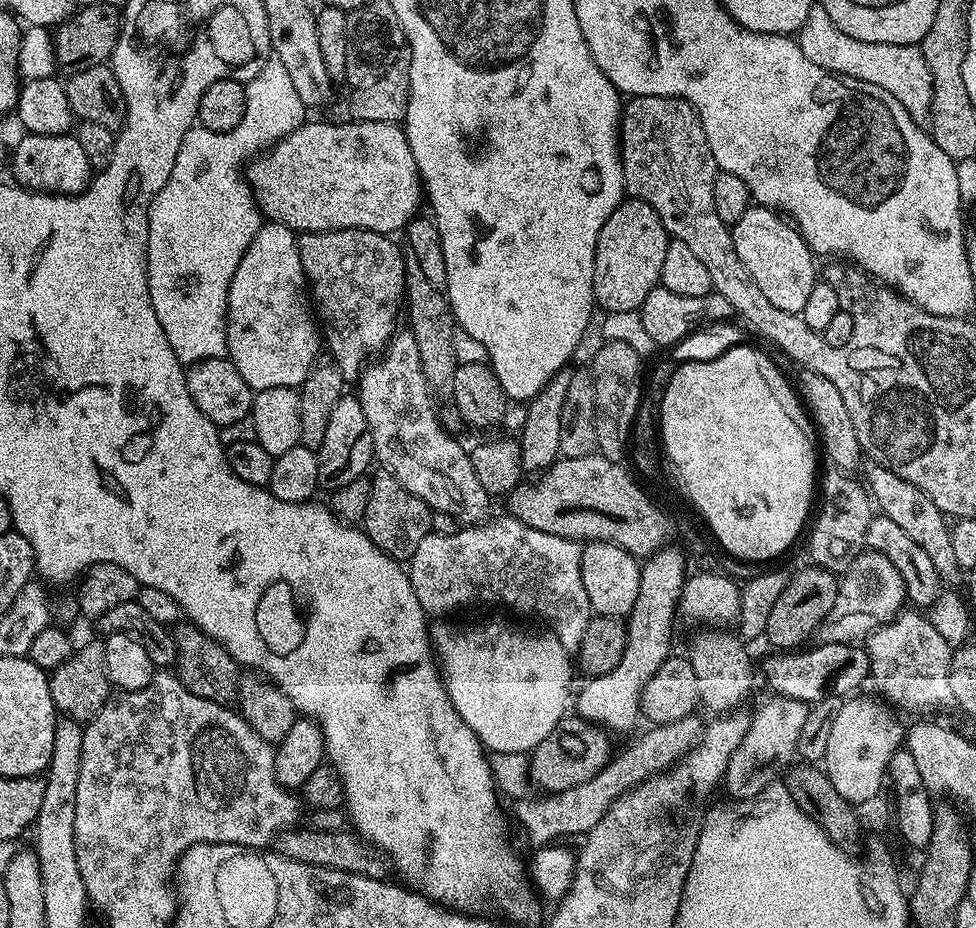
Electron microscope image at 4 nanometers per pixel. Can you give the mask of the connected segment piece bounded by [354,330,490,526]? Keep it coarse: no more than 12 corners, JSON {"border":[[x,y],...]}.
{"border":[[414,334],[358,377],[375,463],[433,512],[485,523],[469,449],[440,425]]}

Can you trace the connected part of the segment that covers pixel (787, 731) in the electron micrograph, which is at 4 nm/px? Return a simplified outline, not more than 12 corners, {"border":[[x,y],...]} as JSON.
{"border":[[773,695],[724,772],[747,802],[797,759],[809,705]]}

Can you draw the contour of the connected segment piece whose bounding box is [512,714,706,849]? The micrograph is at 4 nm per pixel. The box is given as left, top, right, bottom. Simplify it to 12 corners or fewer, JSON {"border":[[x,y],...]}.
{"border":[[693,714],[649,727],[590,782],[520,798],[533,849],[583,837],[624,792],[668,771],[704,735]]}

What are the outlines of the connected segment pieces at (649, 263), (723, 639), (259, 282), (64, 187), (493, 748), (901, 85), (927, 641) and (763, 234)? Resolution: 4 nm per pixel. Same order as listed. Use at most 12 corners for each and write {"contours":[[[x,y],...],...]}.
{"contours":[[[621,200],[598,234],[593,301],[639,310],[669,239],[649,204]],[[700,630],[686,658],[700,704],[732,714],[752,692],[745,641]],[[261,223],[228,295],[227,359],[260,392],[322,352],[300,242]],[[24,134],[11,179],[76,196],[94,169],[75,135]],[[433,623],[444,689],[489,753],[566,715],[573,657],[548,630]],[[813,6],[802,54],[839,76],[882,86],[917,120],[933,78],[914,44],[858,42]],[[927,615],[868,633],[870,684],[897,709],[953,703],[954,648]],[[749,206],[734,250],[778,310],[799,314],[814,253],[781,213]]]}

